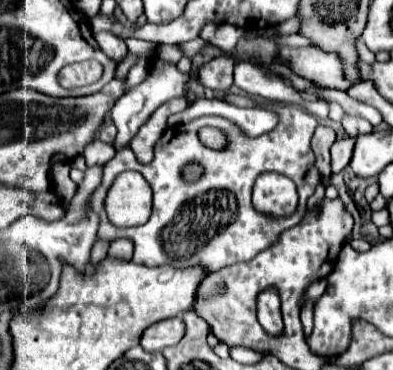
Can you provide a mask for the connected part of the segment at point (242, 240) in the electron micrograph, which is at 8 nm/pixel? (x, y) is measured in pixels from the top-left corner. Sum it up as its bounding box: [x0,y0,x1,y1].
[92,97,322,273]

